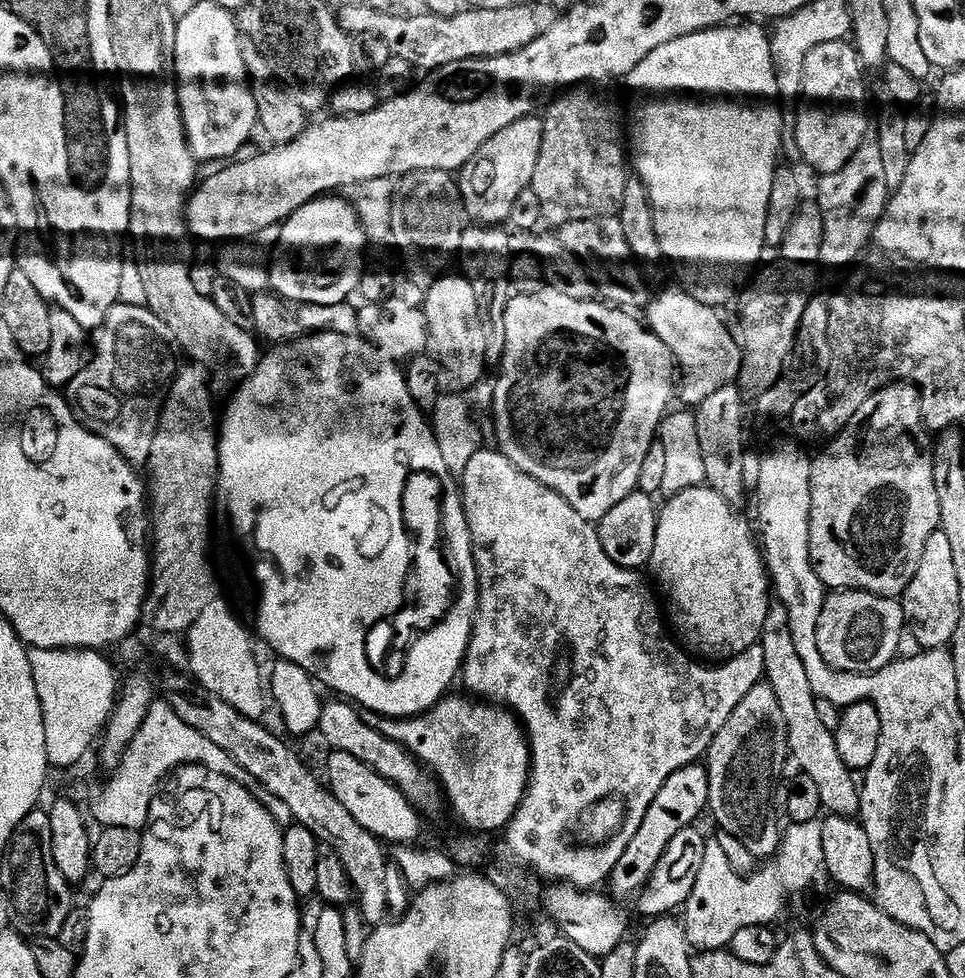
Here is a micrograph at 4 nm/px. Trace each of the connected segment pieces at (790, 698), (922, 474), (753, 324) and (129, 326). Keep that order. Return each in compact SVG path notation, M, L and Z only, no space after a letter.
M779 602L769 603L766 622L758 643L764 655L764 680L774 690L778 706L782 706L782 718L786 718L788 731L788 751L791 759L796 760L799 771L809 776L818 786L822 798L822 809L833 816L855 817L860 811L860 788L852 781L853 769L842 762L838 754L836 733L826 730L818 715L818 697L810 686L806 666L798 658L798 648L794 646L794 636L790 634L790 618L786 606Z
M892 384L866 398L862 410L850 418L846 427L827 445L828 448L820 457L812 460L812 477L810 478L810 562L818 574L818 578L828 590L859 590L875 596L889 598L903 597L910 586L914 574L918 574L918 566L922 563L922 550L926 550L926 542L930 542L930 534L940 528L940 507L938 506L938 490L934 490L934 466L930 451L930 433L924 426L922 418L922 402L920 392L913 384Z
M785 263L784 268L768 268L740 300L740 338L743 368L738 387L745 397L758 398L772 389L784 376L796 351L796 335L800 330L802 314L812 300L812 283L816 276L811 267Z
M121 302L113 308L104 325L95 329L90 359L78 374L78 378L74 378L74 382L66 389L67 399L80 423L98 438L108 442L137 470L143 469L150 458L154 434L158 430L160 407L164 404L164 399L168 396L168 386L178 371L176 356L178 357L178 352L174 347L172 335L168 333L162 318L155 316L147 306L140 305L139 308L136 304Z

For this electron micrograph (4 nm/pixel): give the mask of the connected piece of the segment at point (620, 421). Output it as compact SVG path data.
M545 286L540 291L529 296L513 295L508 301L508 307L502 313L504 319L504 365L496 376L497 390L494 392L493 404L490 409L490 416L496 423L496 444L495 447L518 470L530 474L542 486L546 486L551 492L558 495L582 518L589 522L598 522L622 498L626 498L630 493L637 491L638 474L642 474L642 461L646 454L650 454L650 446L657 443L660 423L670 411L668 403L674 398L674 382L678 376L678 367L673 359L670 350L656 337L655 333L649 331L643 323L635 320L631 311L619 306L609 306L604 302L596 300L579 300L569 298L567 294L562 294L554 290L551 286Z

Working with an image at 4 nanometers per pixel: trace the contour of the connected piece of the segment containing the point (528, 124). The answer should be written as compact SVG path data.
M533 114L522 118L518 122L506 126L506 130L498 130L498 134L494 134L494 138L490 138L490 142L486 142L482 146L482 150L478 150L478 154L474 154L474 158L470 158L467 166L460 169L458 183L462 194L462 202L464 203L465 213L471 219L472 216L476 219L473 221L484 226L500 226L509 219L518 194L532 187L534 166L538 166L538 154L542 150L543 133L544 121L539 115Z

